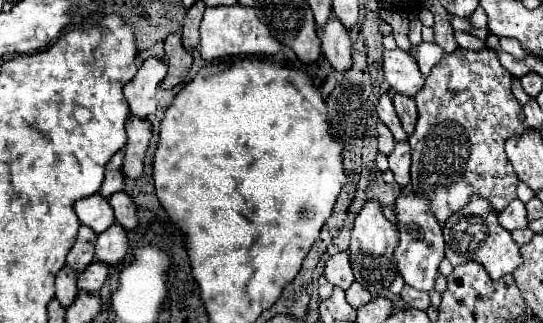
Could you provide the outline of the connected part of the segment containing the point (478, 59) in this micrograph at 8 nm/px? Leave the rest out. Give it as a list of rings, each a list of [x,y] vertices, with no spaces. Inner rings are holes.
[[[457,49],[443,55],[443,59],[431,69],[425,79],[425,87],[415,95],[419,107],[419,121],[415,133],[409,137],[411,145],[411,187],[415,193],[425,195],[431,201],[431,211],[439,223],[445,223],[457,213],[471,195],[485,197],[499,213],[515,199],[517,175],[505,155],[505,139],[511,133],[521,133],[523,123],[519,121],[521,103],[511,93],[511,73],[499,63],[499,57],[491,49],[469,51]]]

